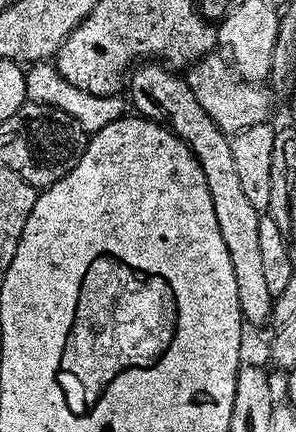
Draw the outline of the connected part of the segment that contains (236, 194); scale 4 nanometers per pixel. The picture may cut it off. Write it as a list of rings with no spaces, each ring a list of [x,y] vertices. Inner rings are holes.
[[[159,62],[141,63],[131,73],[126,92],[132,95],[132,104],[136,107],[133,109],[139,115],[164,125],[192,151],[206,178],[206,190],[210,190],[210,202],[214,202],[214,218],[218,218],[218,230],[222,234],[222,242],[226,242],[230,266],[234,266],[234,286],[238,286],[240,315],[245,325],[267,325],[272,319],[274,297],[266,283],[258,238],[258,222],[262,213],[247,200],[242,190],[234,153],[230,151],[232,142],[229,133],[222,131],[212,121],[210,114],[198,106],[198,98],[194,98],[194,90],[190,90],[187,79]]]

